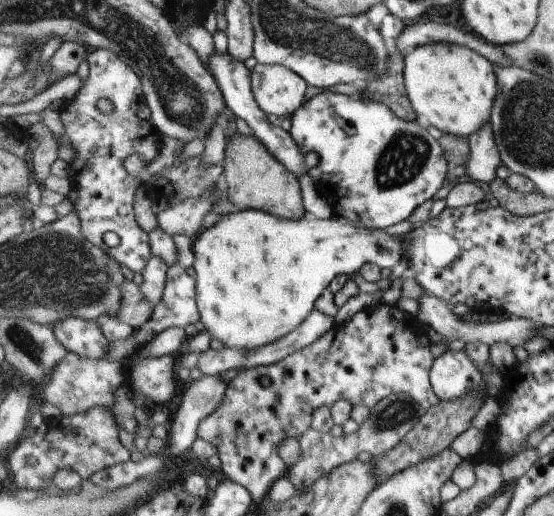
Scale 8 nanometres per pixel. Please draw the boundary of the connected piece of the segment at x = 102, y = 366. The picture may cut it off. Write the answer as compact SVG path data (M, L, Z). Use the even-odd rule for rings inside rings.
M69 352L55 364L46 382L41 385L41 393L45 401L55 405L63 415L86 412L93 406L107 406L112 410L115 403L115 387L127 383L124 366L119 362L86 358L78 353Z

